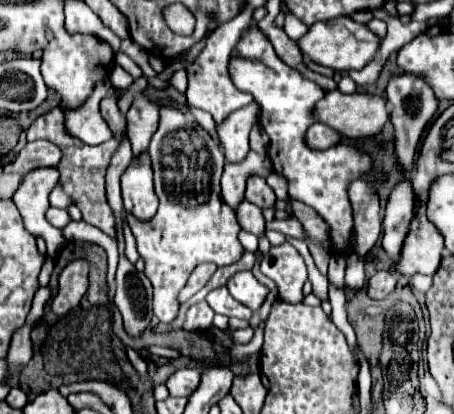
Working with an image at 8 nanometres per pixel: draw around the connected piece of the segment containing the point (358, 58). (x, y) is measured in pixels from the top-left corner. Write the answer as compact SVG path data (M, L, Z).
M335 17L333 21L319 21L309 27L309 31L297 41L301 53L319 63L323 67L331 67L335 71L349 71L349 69L363 69L377 53L379 39L361 23L353 21L351 17Z

